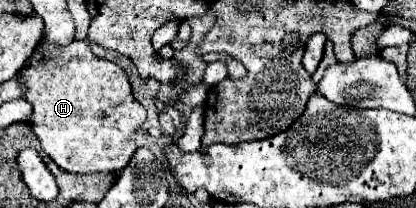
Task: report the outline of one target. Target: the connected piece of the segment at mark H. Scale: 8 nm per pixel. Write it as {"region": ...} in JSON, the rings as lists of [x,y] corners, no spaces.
{"region":[[[40,39],[16,77],[24,83],[24,99],[34,109],[30,127],[60,169],[91,174],[118,172],[128,165],[136,153],[134,137],[146,119],[146,109],[134,99],[128,75],[116,63],[98,59],[86,41],[58,47]]]}

